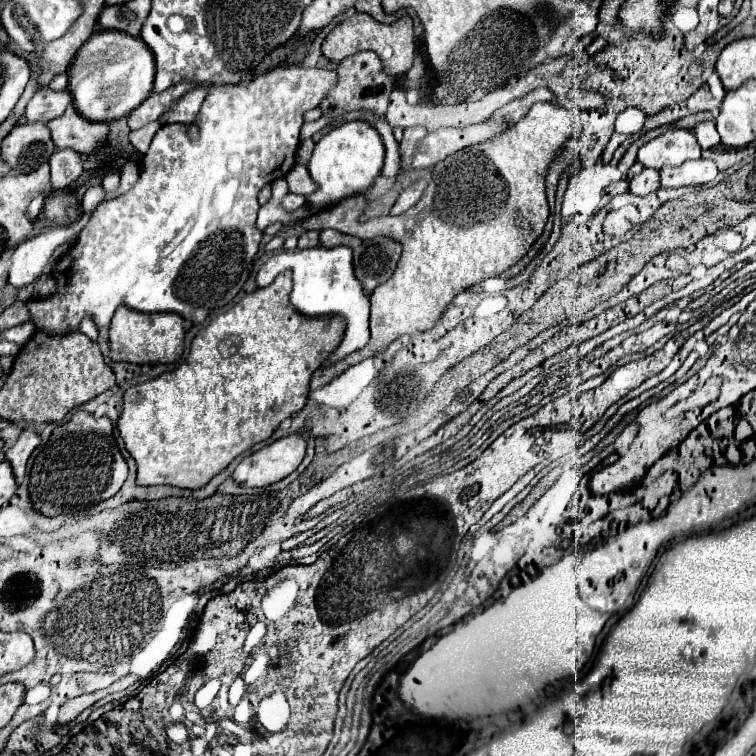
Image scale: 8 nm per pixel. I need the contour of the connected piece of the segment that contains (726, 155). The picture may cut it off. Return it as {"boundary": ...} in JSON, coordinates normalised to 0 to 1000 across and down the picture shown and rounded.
{"boundary":[[[988,193],[980,197],[968,197],[968,200],[940,200],[943,197],[929,200],[929,208],[943,210],[952,226],[968,221],[971,217],[988,213],[995,208],[995,193]]]}

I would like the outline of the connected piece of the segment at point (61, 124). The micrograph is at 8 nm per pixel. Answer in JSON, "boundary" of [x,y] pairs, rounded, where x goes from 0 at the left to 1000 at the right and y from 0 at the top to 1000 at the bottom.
{"boundary":[[[93,138],[79,156],[71,156],[61,164],[69,175],[69,185],[77,196],[95,196],[106,204],[119,204],[127,190],[135,190],[143,183],[143,164],[119,161],[108,156],[101,143]]]}

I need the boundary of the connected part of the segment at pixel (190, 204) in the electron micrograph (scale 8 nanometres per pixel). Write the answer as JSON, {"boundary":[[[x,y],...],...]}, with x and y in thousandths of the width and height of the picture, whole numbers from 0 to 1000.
{"boundary":[[[392,85],[384,87],[368,87],[352,98],[344,98],[341,103],[331,106],[331,108],[320,108],[312,114],[288,114],[288,111],[272,111],[275,127],[270,130],[270,138],[265,143],[265,151],[259,153],[259,167],[265,169],[265,180],[262,185],[251,185],[246,177],[246,164],[220,164],[214,167],[201,190],[198,198],[193,201],[190,212],[188,212],[188,222],[185,222],[185,235],[183,241],[161,259],[151,262],[151,265],[138,265],[130,270],[130,275],[122,280],[119,294],[111,299],[111,304],[106,307],[103,317],[98,320],[98,325],[93,328],[90,339],[85,339],[69,357],[69,365],[74,370],[74,389],[66,394],[56,394],[56,397],[37,397],[37,410],[42,415],[42,426],[48,429],[50,437],[58,439],[69,439],[69,442],[79,442],[79,439],[93,439],[93,437],[103,437],[106,423],[119,415],[127,426],[130,434],[143,434],[146,423],[153,413],[156,405],[167,402],[177,410],[185,413],[233,413],[241,421],[251,423],[251,426],[267,426],[280,410],[294,407],[296,402],[302,402],[323,378],[325,368],[328,368],[328,347],[336,344],[336,336],[341,333],[341,323],[347,317],[347,307],[339,302],[339,283],[341,283],[341,254],[349,243],[362,241],[365,235],[373,235],[381,230],[381,225],[389,220],[389,206],[392,206],[392,196],[394,196],[394,177],[399,169],[399,151],[410,143],[418,143],[423,138],[423,132],[429,130],[429,124],[439,116],[439,111],[444,111],[444,98],[439,93],[423,93],[423,90],[399,90]]]}

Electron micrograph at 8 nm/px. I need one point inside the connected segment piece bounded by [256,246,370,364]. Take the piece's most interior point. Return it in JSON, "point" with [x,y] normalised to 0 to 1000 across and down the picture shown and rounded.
{"point":[427,374]}

